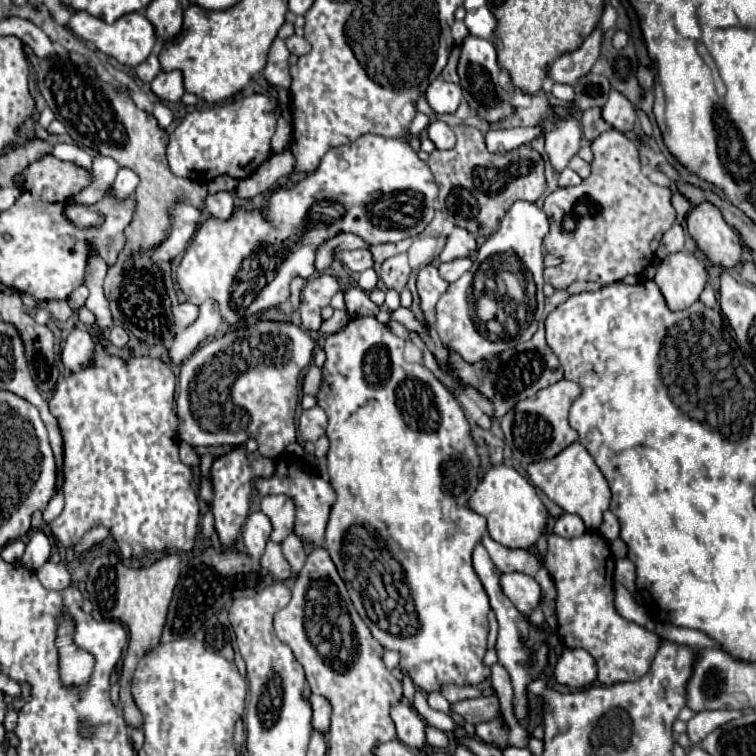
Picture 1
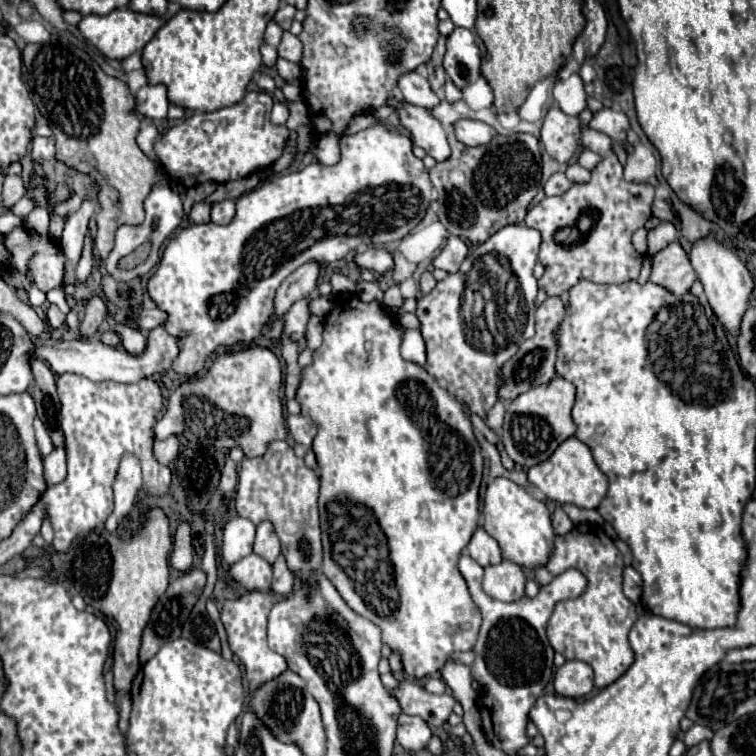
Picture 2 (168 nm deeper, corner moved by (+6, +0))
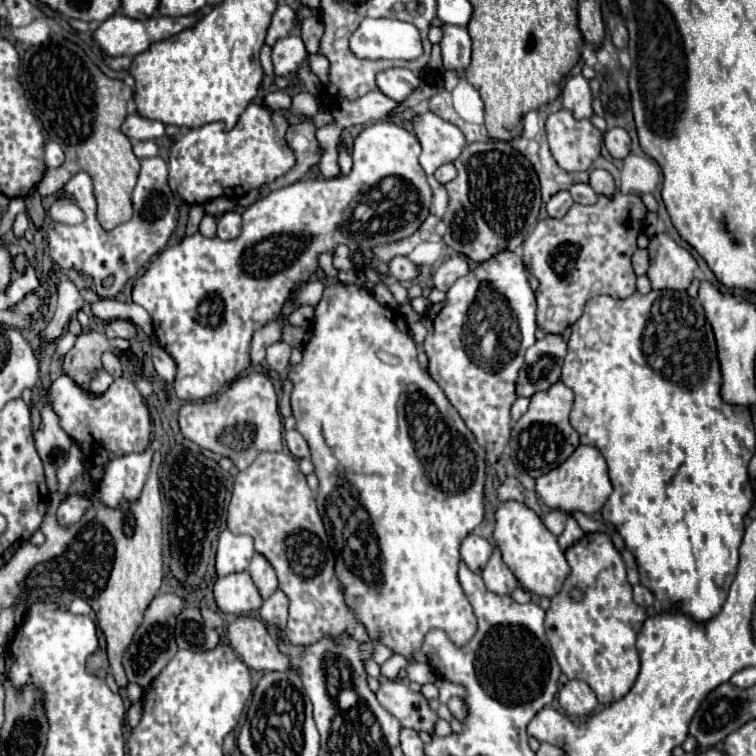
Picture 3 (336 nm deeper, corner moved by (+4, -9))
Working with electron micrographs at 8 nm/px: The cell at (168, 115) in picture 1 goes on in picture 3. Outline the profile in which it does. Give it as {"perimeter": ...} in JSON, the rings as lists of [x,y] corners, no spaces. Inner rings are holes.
{"perimeter":[[[133,141],[133,153],[139,159],[147,159],[147,157],[155,157],[159,153],[159,149],[157,149],[155,141]]]}

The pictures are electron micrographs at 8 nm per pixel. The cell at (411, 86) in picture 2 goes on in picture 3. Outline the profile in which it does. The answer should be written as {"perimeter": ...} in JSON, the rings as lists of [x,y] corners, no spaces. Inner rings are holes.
{"perimeter":[[[387,69],[377,75],[377,85],[387,97],[403,103],[417,89],[419,77],[409,69]]]}

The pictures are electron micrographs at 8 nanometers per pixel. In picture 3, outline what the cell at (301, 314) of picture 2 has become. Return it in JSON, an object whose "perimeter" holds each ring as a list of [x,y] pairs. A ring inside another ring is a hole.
{"perimeter":[[[279,341],[279,343],[271,345],[271,347],[267,349],[267,357],[265,357],[267,365],[269,365],[273,371],[277,371],[279,375],[283,375],[283,373],[289,369],[291,349],[293,349],[293,347],[291,347],[289,343],[285,343],[285,341]]]}

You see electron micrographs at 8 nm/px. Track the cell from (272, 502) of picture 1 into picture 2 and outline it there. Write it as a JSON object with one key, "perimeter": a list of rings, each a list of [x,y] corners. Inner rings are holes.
{"perimeter":[[[269,522],[257,526],[257,538],[255,538],[255,544],[253,544],[253,552],[257,556],[261,556],[263,560],[267,560],[269,564],[273,564],[277,560],[277,556],[281,554],[277,534],[273,532],[273,526]]]}

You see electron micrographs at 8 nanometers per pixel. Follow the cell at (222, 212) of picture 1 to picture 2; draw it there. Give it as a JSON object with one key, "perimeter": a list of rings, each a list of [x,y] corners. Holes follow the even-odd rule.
{"perimeter":[[[223,200],[213,206],[211,210],[211,222],[215,224],[229,224],[235,216],[235,202],[233,200]]]}

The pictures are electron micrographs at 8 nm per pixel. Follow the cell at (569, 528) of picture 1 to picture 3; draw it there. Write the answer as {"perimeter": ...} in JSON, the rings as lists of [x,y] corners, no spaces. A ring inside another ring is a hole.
{"perimeter":[[[557,509],[551,511],[551,513],[547,513],[545,519],[543,519],[543,523],[547,525],[547,529],[549,529],[553,535],[561,535],[561,533],[563,533],[565,521],[567,521],[565,513],[563,513],[563,511],[557,511]]]}

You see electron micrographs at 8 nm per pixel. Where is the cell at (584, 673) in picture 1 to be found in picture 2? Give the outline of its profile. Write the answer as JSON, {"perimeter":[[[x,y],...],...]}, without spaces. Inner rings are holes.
{"perimeter":[[[569,660],[555,672],[555,690],[567,698],[581,698],[593,690],[593,670],[589,664],[579,660]]]}

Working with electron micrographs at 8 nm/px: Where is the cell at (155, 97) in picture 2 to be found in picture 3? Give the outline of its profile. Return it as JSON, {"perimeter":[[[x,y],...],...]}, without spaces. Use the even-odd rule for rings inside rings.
{"perimeter":[[[131,113],[125,123],[121,125],[121,131],[129,137],[129,139],[159,139],[165,135],[165,125],[157,119],[147,119],[141,117],[139,113]]]}

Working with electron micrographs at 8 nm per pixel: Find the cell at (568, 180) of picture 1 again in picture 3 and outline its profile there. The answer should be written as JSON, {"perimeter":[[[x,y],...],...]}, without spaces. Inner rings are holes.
{"perimeter":[[[559,191],[555,193],[555,197],[551,197],[551,201],[547,203],[547,215],[549,217],[563,217],[569,207],[573,205],[573,199],[569,195],[569,191]]]}

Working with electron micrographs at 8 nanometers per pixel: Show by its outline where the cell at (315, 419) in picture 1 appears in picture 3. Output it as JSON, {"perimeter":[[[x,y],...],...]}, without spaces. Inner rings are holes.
{"perimeter":[[[295,429],[287,431],[285,433],[285,441],[287,441],[287,447],[289,447],[289,451],[291,451],[293,457],[297,457],[297,459],[309,457],[309,445],[307,445],[305,437],[299,431],[295,431]]]}

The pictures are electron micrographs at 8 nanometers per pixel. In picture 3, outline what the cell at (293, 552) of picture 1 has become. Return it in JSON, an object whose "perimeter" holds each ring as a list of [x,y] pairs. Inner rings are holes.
{"perimeter":[[[277,589],[263,605],[261,605],[261,619],[275,631],[285,629],[287,625],[287,609],[289,609],[289,601],[287,595]]]}

